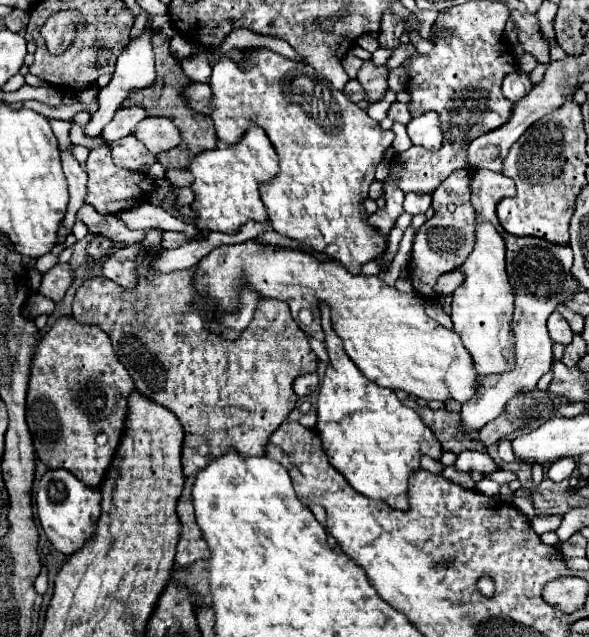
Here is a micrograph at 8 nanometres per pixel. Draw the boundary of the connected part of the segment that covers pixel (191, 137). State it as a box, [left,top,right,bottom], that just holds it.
[124,32,218,170]

